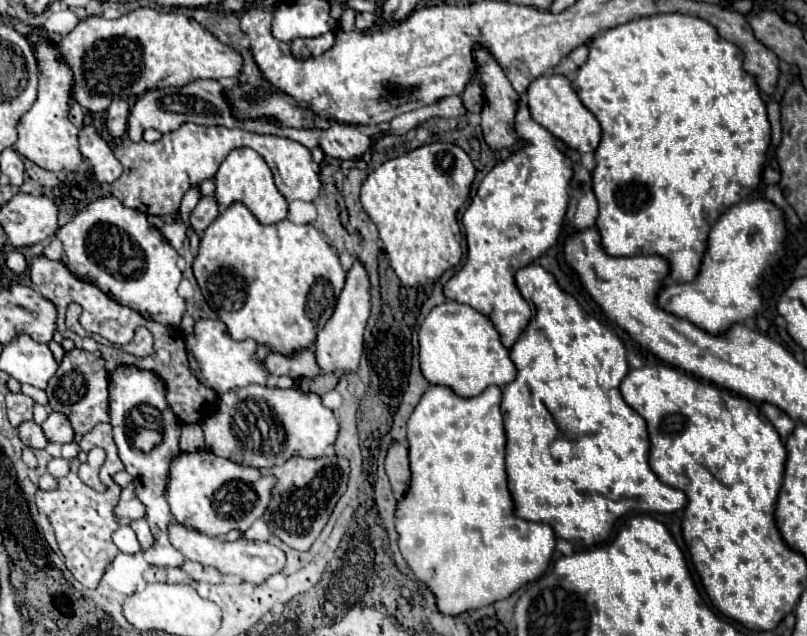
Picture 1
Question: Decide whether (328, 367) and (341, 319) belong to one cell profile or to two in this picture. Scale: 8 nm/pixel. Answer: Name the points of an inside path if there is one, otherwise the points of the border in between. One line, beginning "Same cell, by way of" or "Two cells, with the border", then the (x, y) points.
Same cell, by way of (322, 355)

